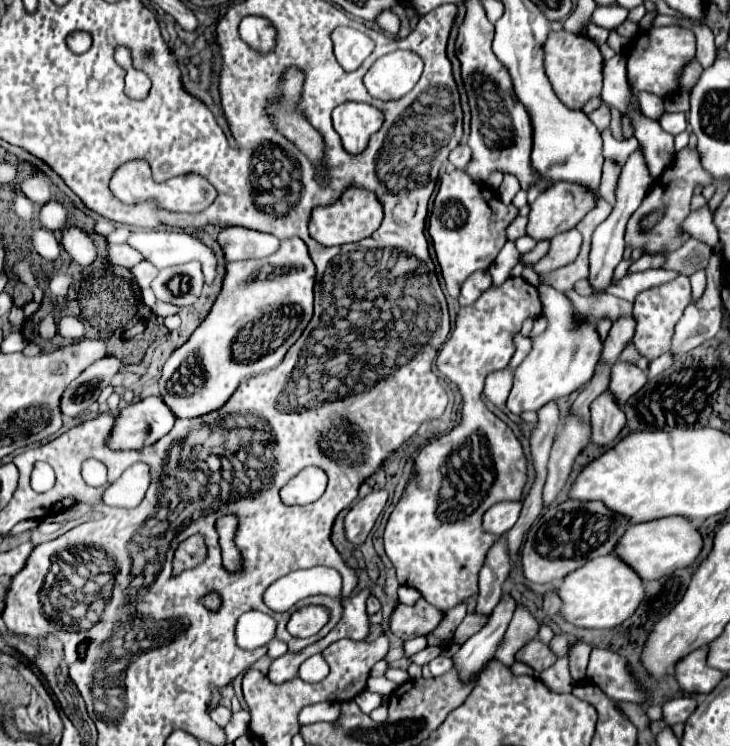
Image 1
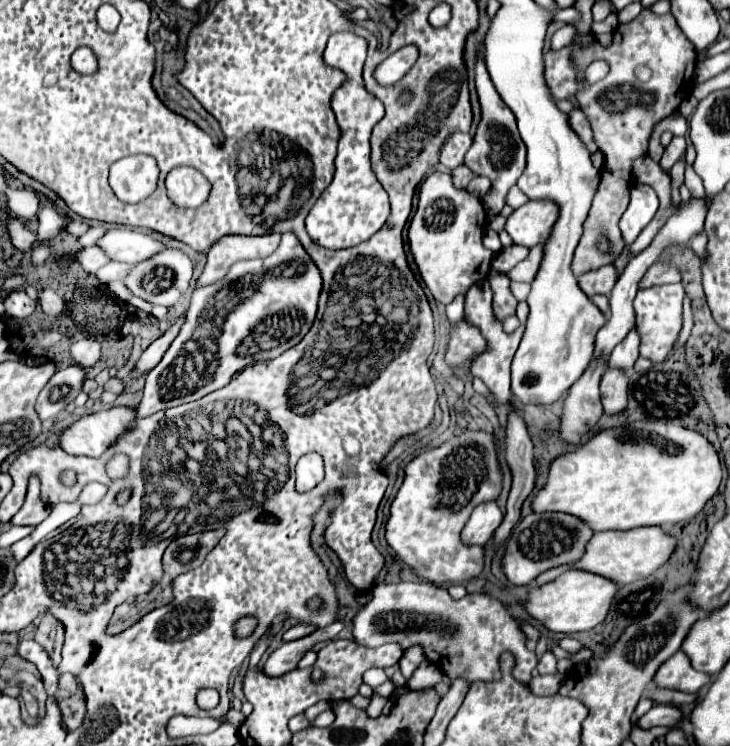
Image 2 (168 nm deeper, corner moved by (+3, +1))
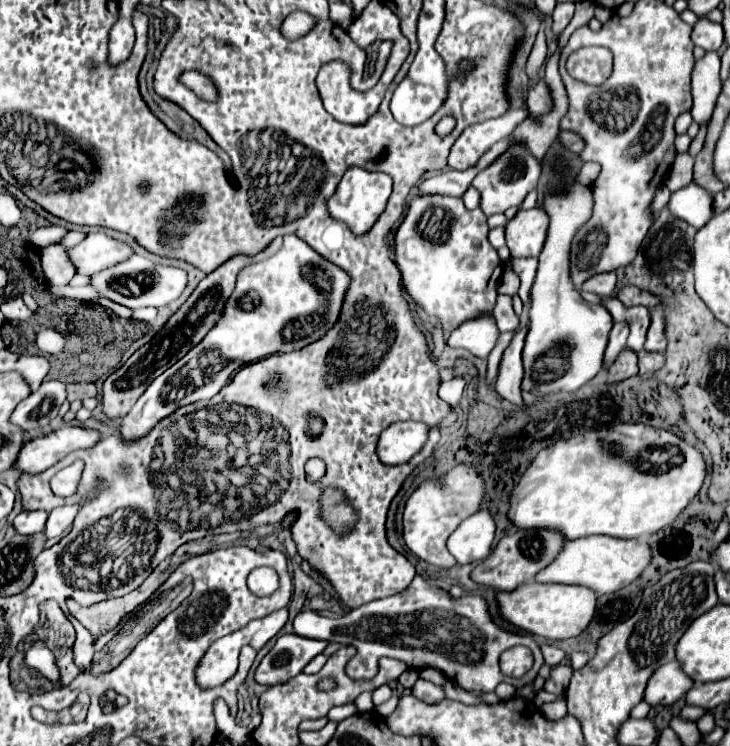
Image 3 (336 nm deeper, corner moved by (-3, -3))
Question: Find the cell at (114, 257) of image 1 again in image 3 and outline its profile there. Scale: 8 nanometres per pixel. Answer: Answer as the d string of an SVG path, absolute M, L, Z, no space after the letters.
M59 244L45 246L45 248L41 248L39 256L41 256L43 274L45 274L49 284L65 286L75 276L75 268L69 262L67 250L63 246L59 246Z

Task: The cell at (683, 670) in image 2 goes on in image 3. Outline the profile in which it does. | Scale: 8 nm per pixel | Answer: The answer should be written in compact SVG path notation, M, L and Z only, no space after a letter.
M669 662L653 672L651 680L647 682L643 700L647 700L651 706L671 706L681 700L691 688L693 682L683 674L679 662Z

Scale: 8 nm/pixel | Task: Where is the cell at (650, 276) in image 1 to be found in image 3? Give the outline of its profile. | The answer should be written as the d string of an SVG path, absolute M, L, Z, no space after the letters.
M615 272L595 274L591 280L587 280L587 282L583 284L583 290L593 292L593 294L599 294L599 296L611 296L613 290L615 290L615 282L617 282Z

